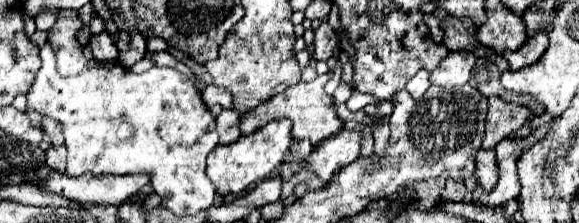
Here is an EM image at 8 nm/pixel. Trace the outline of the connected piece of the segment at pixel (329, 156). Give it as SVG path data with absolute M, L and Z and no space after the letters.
M341 130L315 146L305 158L305 166L309 166L323 182L329 182L337 170L359 158L359 142L359 132Z

